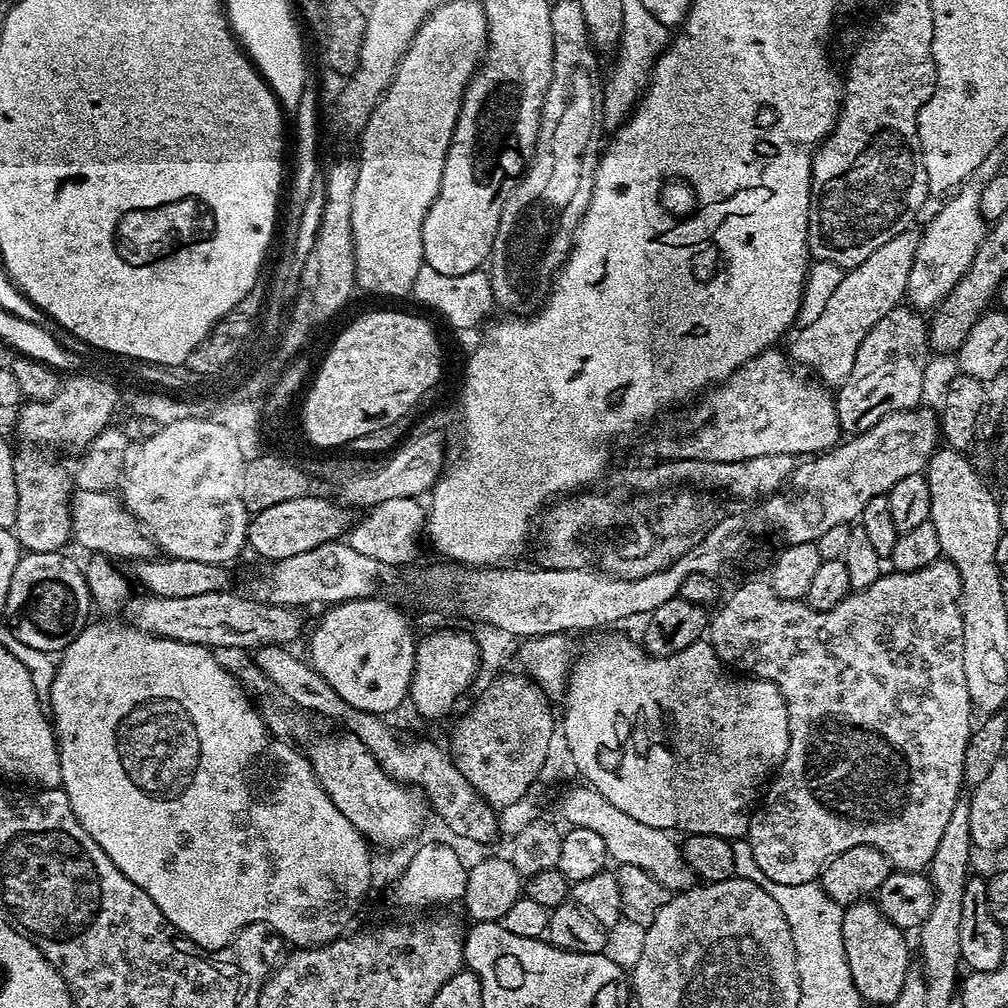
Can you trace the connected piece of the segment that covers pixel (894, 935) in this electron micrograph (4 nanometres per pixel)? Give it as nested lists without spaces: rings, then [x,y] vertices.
[[[862,898],[856,904],[844,908],[842,918],[842,946],[846,946],[846,962],[850,962],[850,978],[854,978],[854,986],[858,990],[861,1001],[872,1004],[891,1006],[894,998],[902,990],[902,982],[906,982],[906,974],[910,970],[908,964],[914,956],[908,953],[908,940],[905,933],[894,922],[882,914],[879,904],[871,899]]]

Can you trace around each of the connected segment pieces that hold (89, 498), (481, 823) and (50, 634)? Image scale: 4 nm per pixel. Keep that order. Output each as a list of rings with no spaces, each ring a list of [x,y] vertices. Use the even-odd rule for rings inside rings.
[[[81,492],[71,497],[71,539],[85,548],[85,553],[106,556],[113,561],[151,560],[154,556],[152,537],[132,511],[124,507],[121,497],[112,492]]]
[[[262,644],[254,652],[261,674],[285,696],[283,699],[289,705],[308,714],[317,712],[336,724],[345,724],[348,727],[345,729],[351,735],[357,736],[362,746],[370,750],[370,754],[374,754],[378,766],[382,766],[382,770],[390,774],[390,778],[420,789],[434,816],[454,835],[461,836],[464,840],[473,840],[476,844],[488,844],[495,838],[497,809],[486,803],[474,790],[474,786],[470,786],[470,782],[462,778],[462,770],[458,770],[445,749],[443,752],[438,745],[430,744],[426,740],[403,744],[396,737],[395,730],[384,721],[387,719],[383,715],[350,706],[346,698],[342,698],[342,694],[338,694],[338,690],[334,690],[334,686],[330,686],[330,682],[326,682],[326,678],[322,678],[322,674],[318,674],[318,670],[307,659],[299,660],[292,656],[292,650],[283,644]]]
[[[25,551],[10,581],[3,619],[8,620],[16,640],[36,652],[59,654],[88,627],[94,601],[83,567],[63,551],[32,553]]]

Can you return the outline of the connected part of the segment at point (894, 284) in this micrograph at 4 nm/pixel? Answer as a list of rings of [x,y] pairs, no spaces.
[[[919,231],[903,232],[890,238],[890,242],[886,242],[886,246],[878,246],[878,250],[874,250],[874,254],[870,254],[870,258],[866,258],[866,262],[862,262],[856,268],[847,269],[843,278],[838,282],[834,294],[830,294],[830,302],[826,302],[826,310],[822,310],[821,316],[810,326],[800,328],[796,337],[794,337],[795,335],[791,337],[791,340],[793,339],[792,346],[790,350],[788,349],[791,359],[798,364],[799,362],[805,364],[805,366],[802,365],[805,369],[813,368],[813,370],[808,370],[815,373],[825,385],[844,384],[846,378],[850,378],[850,369],[854,367],[854,358],[858,358],[858,346],[862,346],[862,338],[866,338],[866,334],[870,334],[870,330],[874,330],[874,326],[878,322],[882,322],[882,318],[886,318],[886,314],[890,314],[890,310],[897,308],[905,299],[910,282],[910,270],[914,266],[916,248],[919,244]]]

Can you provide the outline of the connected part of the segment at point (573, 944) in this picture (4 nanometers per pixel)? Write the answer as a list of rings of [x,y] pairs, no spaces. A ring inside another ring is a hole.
[[[605,870],[592,878],[577,880],[569,887],[566,899],[551,909],[546,939],[562,950],[604,952],[616,923],[621,923],[621,920],[618,882],[611,871]]]

